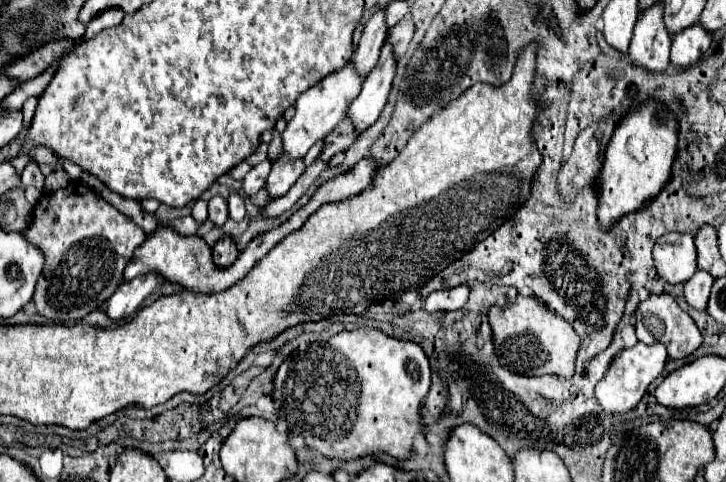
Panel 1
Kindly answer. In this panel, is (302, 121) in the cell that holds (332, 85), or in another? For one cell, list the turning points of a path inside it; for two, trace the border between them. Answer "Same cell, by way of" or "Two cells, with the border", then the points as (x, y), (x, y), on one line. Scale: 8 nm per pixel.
Same cell, by way of (309, 111)

